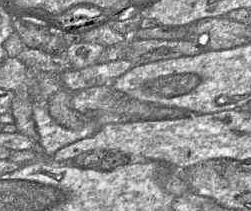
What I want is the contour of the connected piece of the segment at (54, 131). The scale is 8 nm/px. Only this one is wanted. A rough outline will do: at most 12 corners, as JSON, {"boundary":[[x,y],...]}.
{"boundary":[[35,104],[37,150],[48,159],[59,149],[95,134],[89,120],[81,129],[58,124],[45,104]]}

